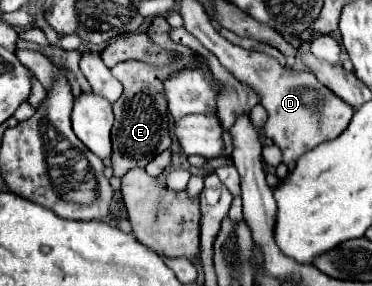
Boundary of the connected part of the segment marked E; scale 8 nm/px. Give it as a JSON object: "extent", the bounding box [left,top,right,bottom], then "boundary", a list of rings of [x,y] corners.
{"extent":[112,17,210,177],"boundary":[[[156,17],[148,29],[152,41],[156,45],[162,45],[166,49],[172,49],[179,54],[177,61],[173,61],[170,67],[152,67],[142,61],[124,61],[112,69],[112,75],[124,85],[122,97],[112,105],[114,107],[114,127],[112,127],[112,167],[116,177],[124,177],[134,167],[146,167],[152,157],[166,151],[172,143],[170,139],[170,119],[168,119],[168,103],[164,95],[162,83],[172,77],[174,73],[188,69],[188,67],[200,67],[204,73],[210,73],[202,61],[202,57],[194,55],[194,51],[181,44],[174,43],[170,39],[170,25],[166,17]]]}

